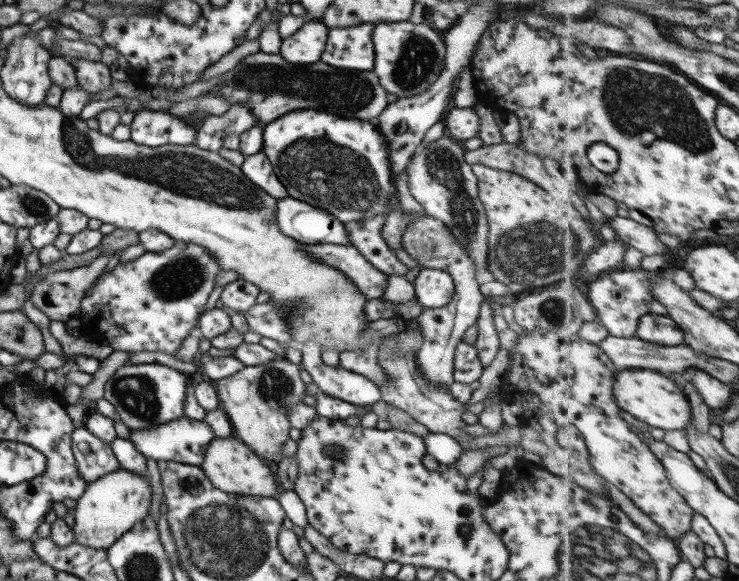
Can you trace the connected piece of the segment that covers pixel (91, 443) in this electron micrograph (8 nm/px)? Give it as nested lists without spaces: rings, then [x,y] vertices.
[[[84,426],[72,434],[71,444],[78,476],[88,484],[120,468],[111,446],[96,438]]]

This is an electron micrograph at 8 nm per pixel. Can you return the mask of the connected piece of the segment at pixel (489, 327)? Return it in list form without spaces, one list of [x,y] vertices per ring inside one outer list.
[[[485,298],[480,305],[477,320],[477,339],[474,344],[474,347],[478,349],[480,363],[484,364],[484,368],[492,364],[494,356],[496,356],[498,349],[501,347],[499,344],[499,333],[494,327],[494,316],[492,316],[494,313],[496,311],[492,310]]]

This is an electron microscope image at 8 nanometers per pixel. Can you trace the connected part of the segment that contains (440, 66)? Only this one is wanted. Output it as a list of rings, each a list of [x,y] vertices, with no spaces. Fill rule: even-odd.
[[[400,21],[380,23],[372,34],[375,65],[374,73],[386,92],[397,97],[416,96],[430,88],[444,70],[446,46],[442,33],[429,28],[428,24]]]

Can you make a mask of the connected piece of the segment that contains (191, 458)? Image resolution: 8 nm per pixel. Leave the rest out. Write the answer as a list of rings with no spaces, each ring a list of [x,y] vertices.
[[[187,417],[162,424],[152,431],[130,431],[131,442],[145,459],[164,460],[201,467],[205,449],[212,443],[214,432],[203,421]]]

